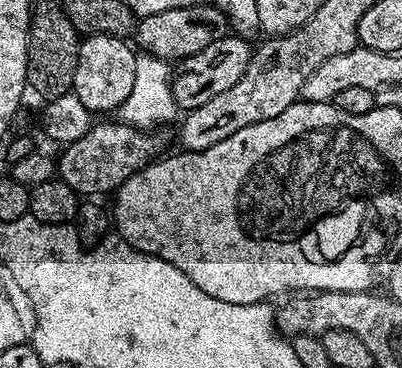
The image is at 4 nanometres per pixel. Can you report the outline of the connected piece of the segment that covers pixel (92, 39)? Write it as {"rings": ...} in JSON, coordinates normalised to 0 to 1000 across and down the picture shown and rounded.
{"rings":[[[226,92],[206,101],[197,120],[197,147],[189,163],[182,264],[199,272],[199,283],[219,304],[234,299],[284,299],[311,291],[318,261],[328,250],[328,228],[338,217],[338,136],[311,103],[281,103],[266,92]]]}

